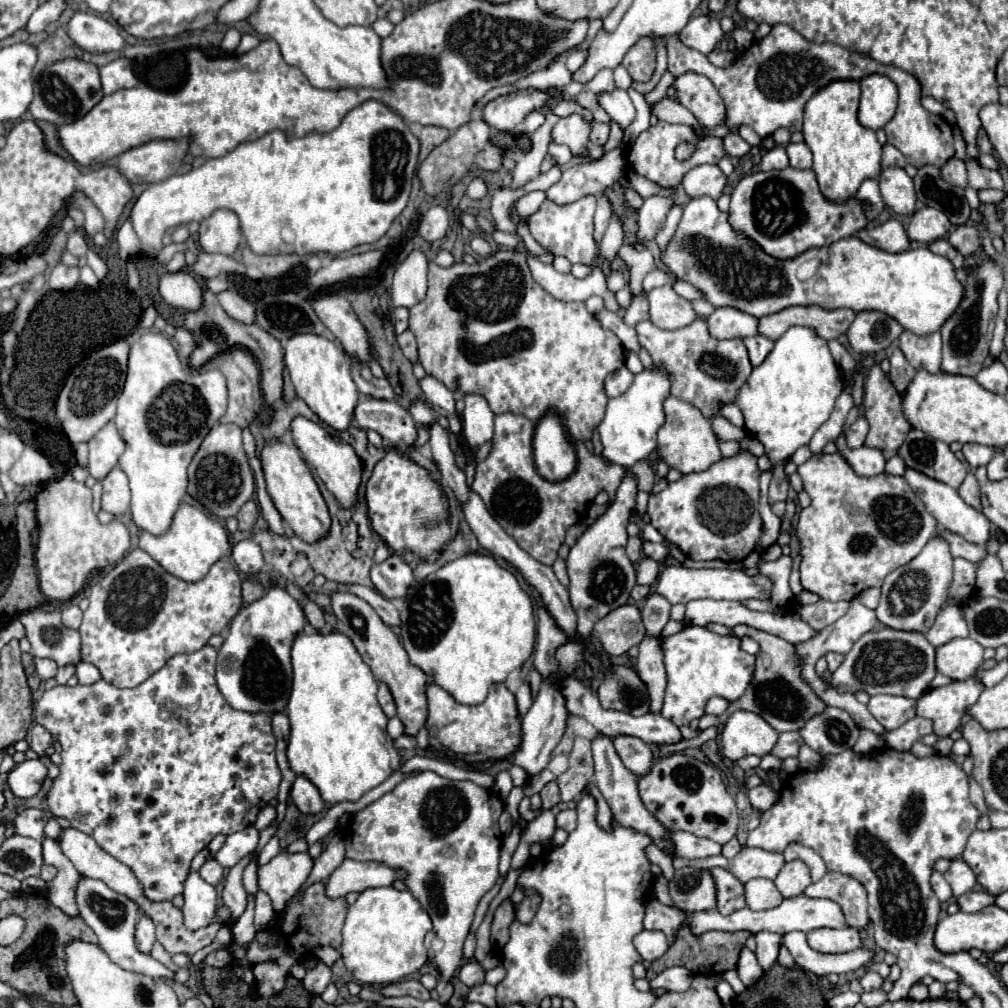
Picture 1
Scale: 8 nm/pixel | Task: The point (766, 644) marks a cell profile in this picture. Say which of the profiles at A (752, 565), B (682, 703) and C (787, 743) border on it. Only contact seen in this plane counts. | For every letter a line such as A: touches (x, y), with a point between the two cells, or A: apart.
A: apart
B: touches (748, 685)
C: touches (788, 731)

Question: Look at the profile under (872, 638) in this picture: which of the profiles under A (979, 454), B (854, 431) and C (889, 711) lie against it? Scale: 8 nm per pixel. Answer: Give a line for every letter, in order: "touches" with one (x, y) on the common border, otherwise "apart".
A: apart
B: apart
C: touches (894, 695)

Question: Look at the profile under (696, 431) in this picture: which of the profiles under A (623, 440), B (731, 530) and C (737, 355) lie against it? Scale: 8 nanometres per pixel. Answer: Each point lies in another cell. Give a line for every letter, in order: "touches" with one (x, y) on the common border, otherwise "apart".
A: touches (662, 425)
B: touches (704, 469)
C: touches (692, 404)

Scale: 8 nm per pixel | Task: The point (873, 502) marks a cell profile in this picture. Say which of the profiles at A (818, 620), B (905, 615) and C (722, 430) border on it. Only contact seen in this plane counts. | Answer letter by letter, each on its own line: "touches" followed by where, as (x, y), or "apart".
A: touches (835, 601)
B: touches (908, 561)
C: apart

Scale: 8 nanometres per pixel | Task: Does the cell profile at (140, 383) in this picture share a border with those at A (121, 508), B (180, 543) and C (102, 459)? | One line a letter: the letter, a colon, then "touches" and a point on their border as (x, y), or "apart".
A: touches (127, 477)
B: touches (167, 528)
C: touches (120, 438)

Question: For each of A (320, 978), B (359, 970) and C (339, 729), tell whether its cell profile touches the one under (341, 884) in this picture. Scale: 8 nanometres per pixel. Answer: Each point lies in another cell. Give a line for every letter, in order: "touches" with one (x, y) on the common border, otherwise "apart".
A: apart
B: touches (375, 887)
C: apart

